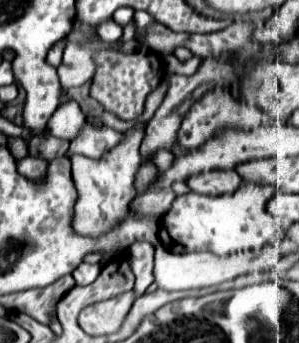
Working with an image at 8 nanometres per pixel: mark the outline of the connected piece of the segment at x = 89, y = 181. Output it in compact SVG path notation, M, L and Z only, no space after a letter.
M137 124L127 132L127 144L119 144L115 152L107 154L107 160L91 160L85 156L71 156L73 162L73 182L77 188L77 220L73 224L79 236L99 238L111 232L123 216L127 216L127 204L131 196L135 196L135 178L143 164L143 156L139 152L143 140L143 124Z

